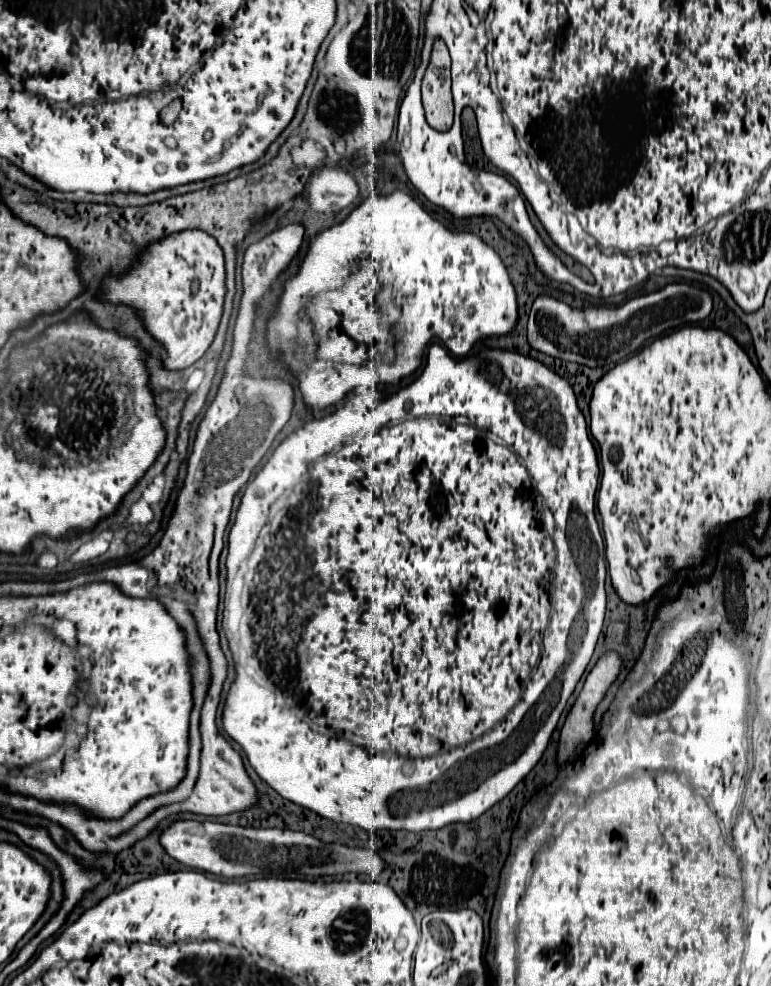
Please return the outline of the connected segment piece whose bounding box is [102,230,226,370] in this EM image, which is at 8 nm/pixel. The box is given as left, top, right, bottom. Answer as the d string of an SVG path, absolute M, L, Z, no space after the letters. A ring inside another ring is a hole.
M184 230L154 242L124 278L110 278L102 286L104 298L134 306L146 320L148 332L160 340L168 352L166 368L182 370L198 362L212 346L218 332L224 298L226 270L218 242L202 230Z

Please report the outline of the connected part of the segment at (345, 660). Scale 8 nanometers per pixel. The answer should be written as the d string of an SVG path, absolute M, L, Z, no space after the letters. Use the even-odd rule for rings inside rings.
M434 342L428 348L420 376L408 386L398 392L368 388L360 392L358 398L360 402L354 402L354 392L348 394L336 412L310 420L286 436L262 470L246 484L236 520L228 534L222 624L234 656L236 678L224 704L222 728L242 746L250 766L272 790L322 818L352 824L362 830L440 830L448 824L480 818L528 776L542 758L550 736L588 666L588 656L592 658L594 654L607 605L605 542L596 520L596 490L600 480L598 454L568 380L536 358L516 350L484 346L472 350L464 358L454 358L444 346ZM544 512L551 513L554 519L553 535L547 532ZM274 518L278 522L268 524ZM288 606L292 606L292 622L288 622ZM356 746L372 752L352 752Z

